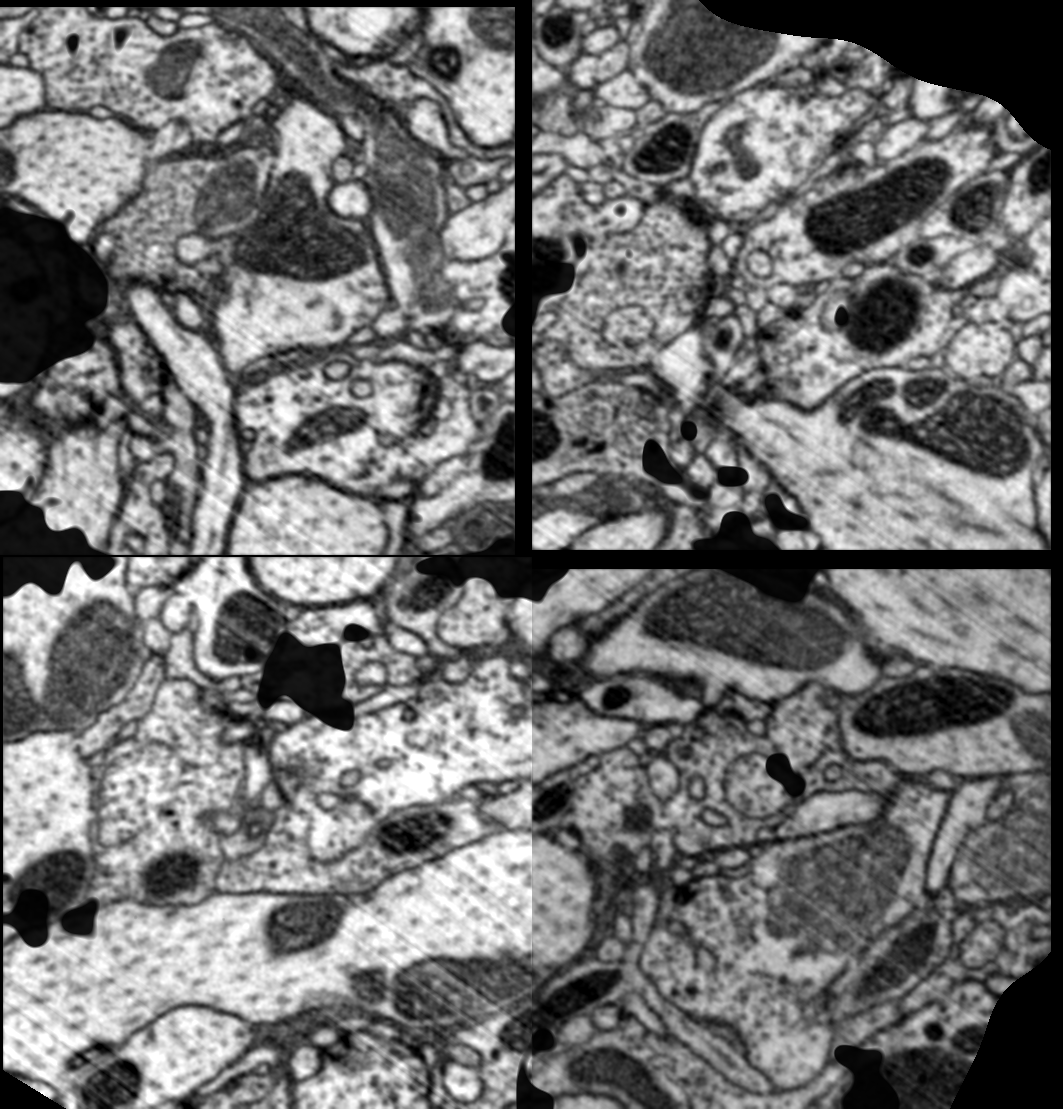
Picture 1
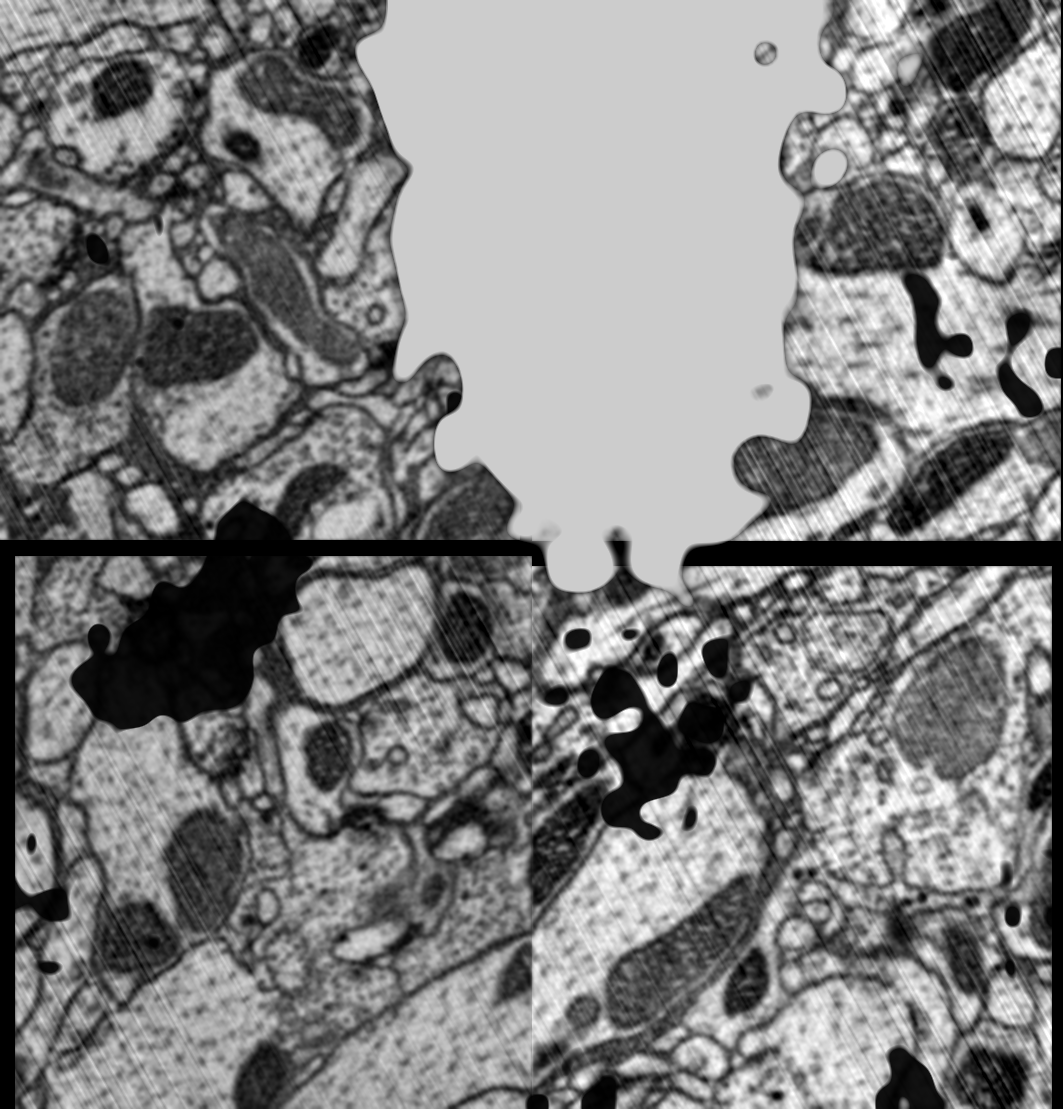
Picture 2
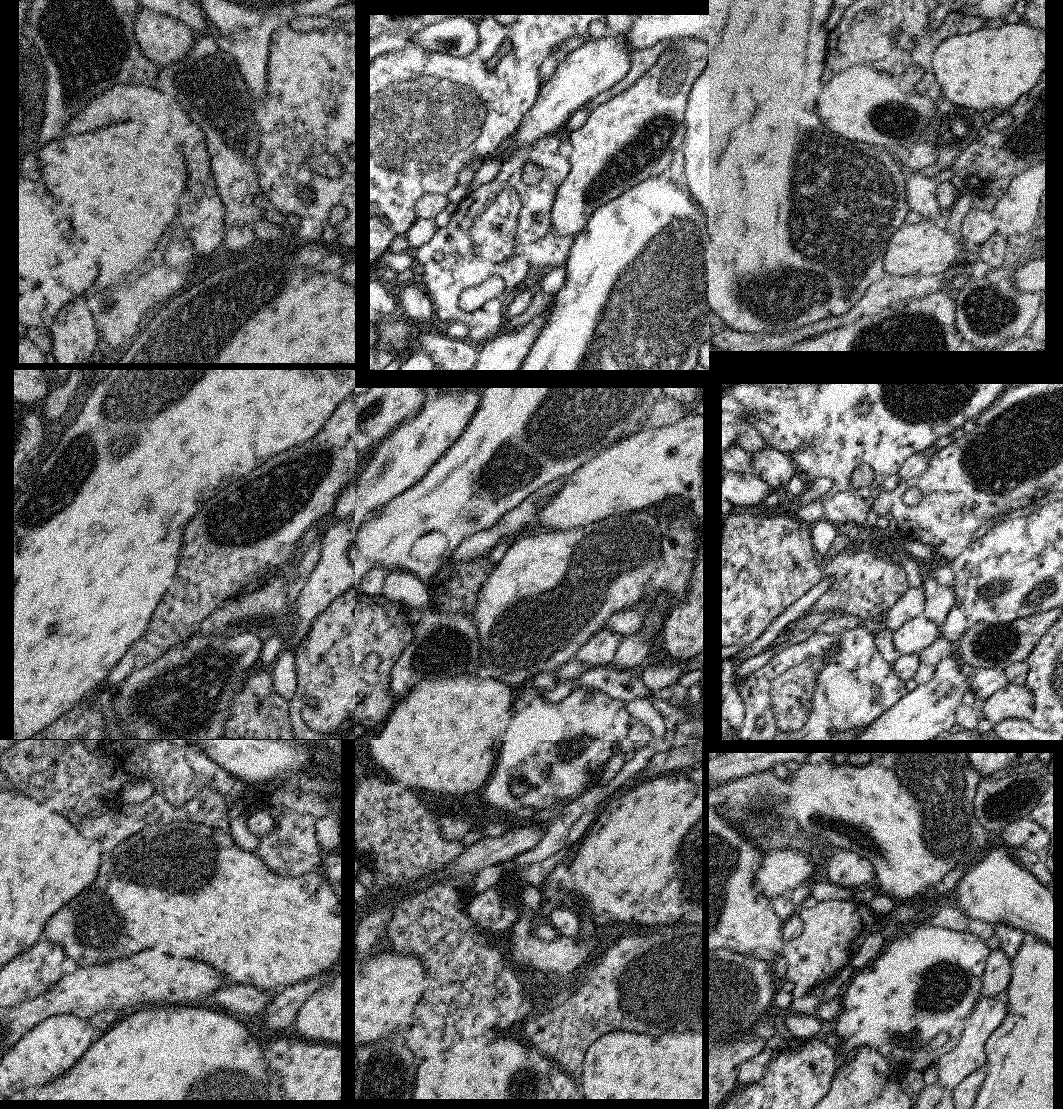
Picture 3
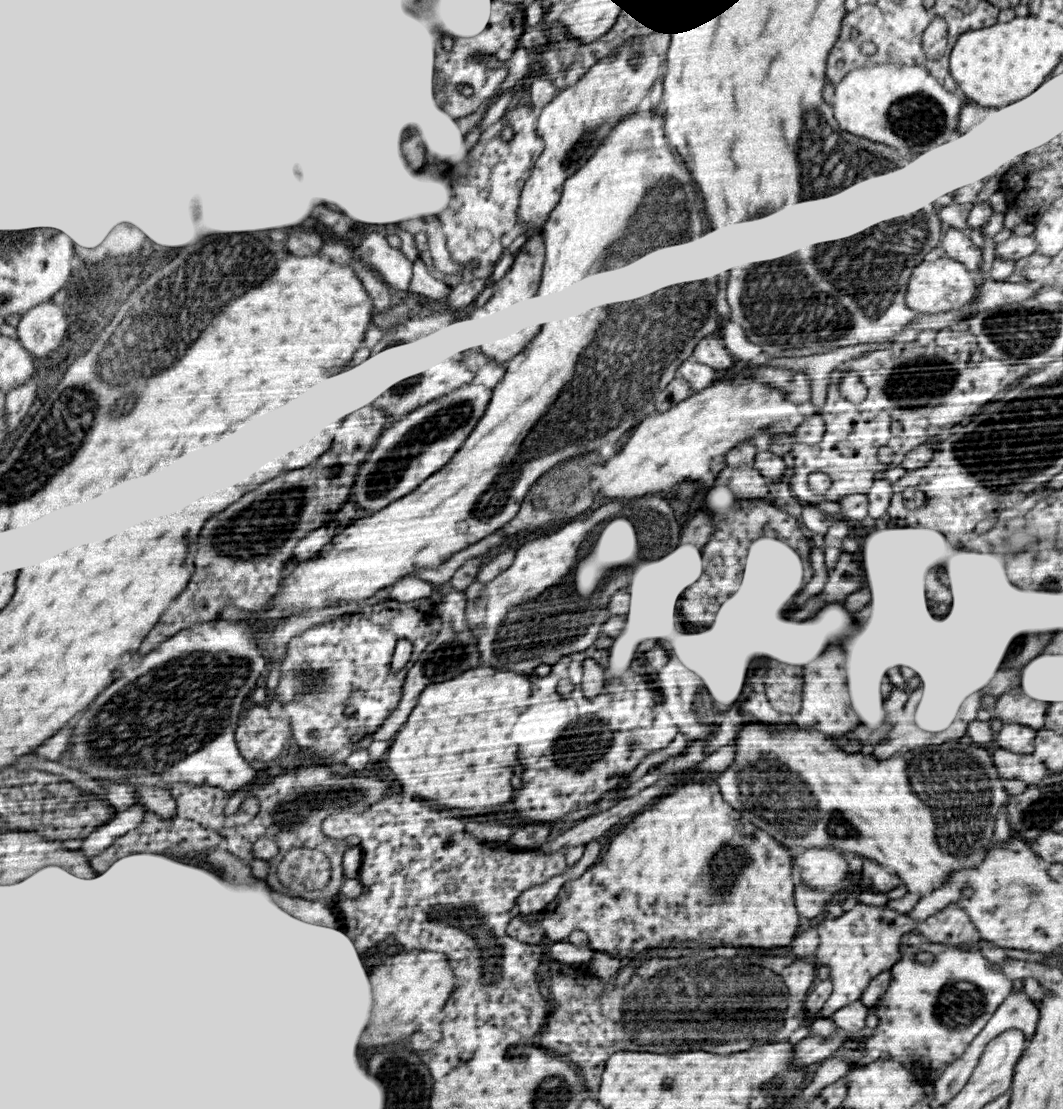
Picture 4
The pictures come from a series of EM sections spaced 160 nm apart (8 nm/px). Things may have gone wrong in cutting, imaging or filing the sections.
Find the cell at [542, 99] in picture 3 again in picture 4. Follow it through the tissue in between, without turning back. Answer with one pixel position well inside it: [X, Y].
[588, 13]

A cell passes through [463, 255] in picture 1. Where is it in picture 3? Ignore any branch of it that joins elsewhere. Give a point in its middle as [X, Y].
[929, 711]

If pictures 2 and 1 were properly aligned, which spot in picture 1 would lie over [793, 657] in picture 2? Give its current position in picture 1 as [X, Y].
[719, 777]

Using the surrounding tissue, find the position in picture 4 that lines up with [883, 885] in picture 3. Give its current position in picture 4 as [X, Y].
[905, 899]

